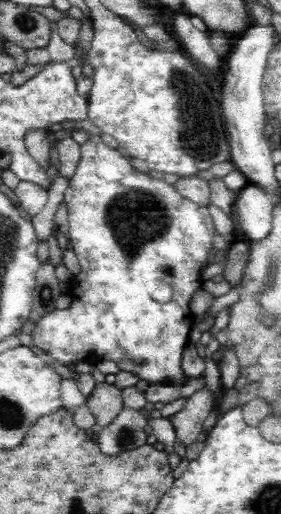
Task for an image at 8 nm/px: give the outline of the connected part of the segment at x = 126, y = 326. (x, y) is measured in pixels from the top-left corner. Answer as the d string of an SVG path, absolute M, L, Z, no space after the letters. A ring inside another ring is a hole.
M73 130L70 133L80 145L81 157L77 163L77 169L70 177L70 185L65 191L65 199L68 208L68 225L70 242L75 255L79 259L81 265L80 272L73 277L72 281L72 305L70 309L51 309L43 314L36 322L33 322L31 329L32 345L43 349L51 359L55 359L59 365L71 365L83 359L92 358L93 360L115 361L115 365L119 367L119 371L130 373L138 379L141 388L151 385L178 385L183 387L187 383L189 377L183 371L183 351L189 345L189 337L191 337L191 327L194 325L194 318L191 313L191 299L199 289L202 289L203 280L201 278L201 269L205 263L207 253L211 249L213 233L215 233L213 220L207 207L199 207L195 203L181 197L175 191L173 185L166 184L162 180L151 178L145 173L140 173L133 169L129 161L121 155L117 149L109 148L100 136L85 132L83 130ZM157 281L167 283L172 289L171 299L169 301L157 301L147 289L147 283L155 283Z

